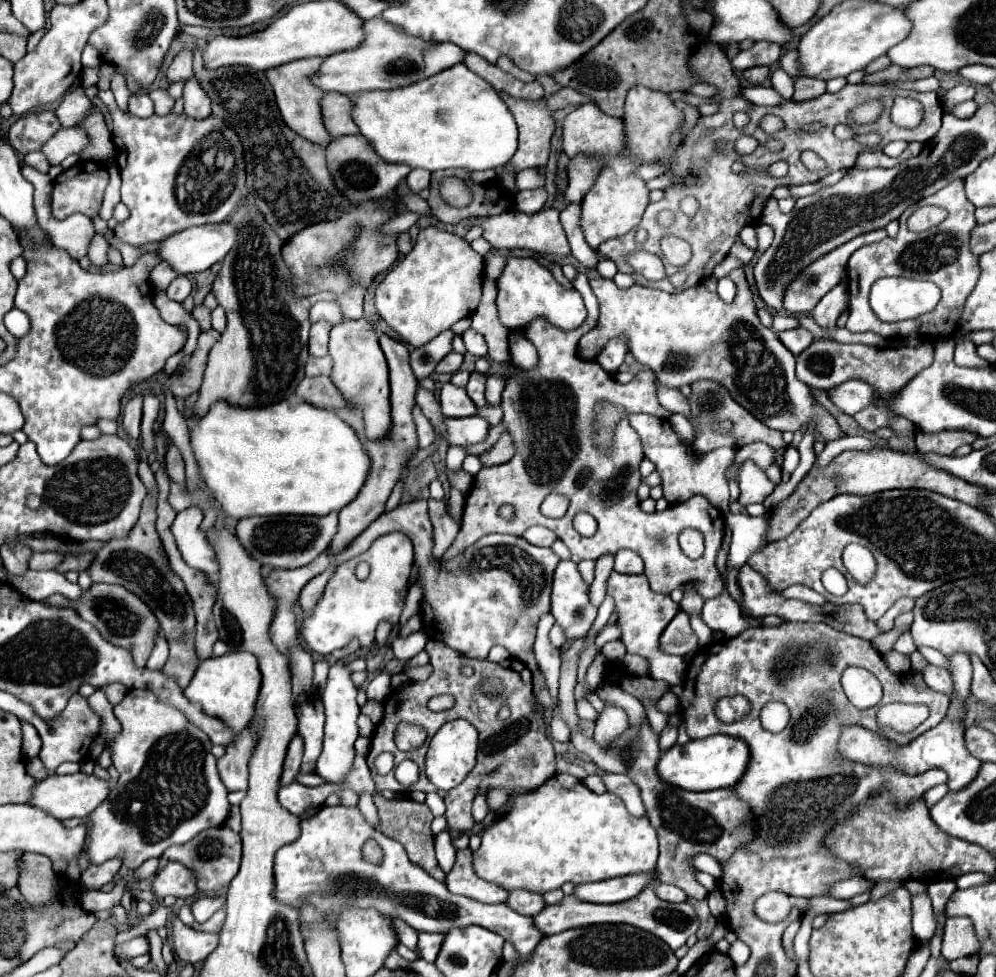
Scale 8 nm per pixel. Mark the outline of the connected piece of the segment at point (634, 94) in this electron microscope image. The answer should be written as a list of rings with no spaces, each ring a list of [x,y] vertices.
[[[637,85],[627,95],[623,121],[625,121],[625,133],[627,133],[627,141],[631,147],[631,155],[641,159],[643,163],[649,163],[649,161],[657,161],[657,159],[671,155],[669,141],[671,141],[673,131],[681,127],[683,113],[677,111],[677,107],[669,95],[663,95],[661,91],[651,91],[647,87]]]

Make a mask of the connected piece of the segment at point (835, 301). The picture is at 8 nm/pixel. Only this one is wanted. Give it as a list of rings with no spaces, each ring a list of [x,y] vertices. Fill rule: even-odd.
[[[837,285],[833,287],[813,309],[813,319],[821,329],[831,329],[835,327],[839,315],[847,309],[847,289],[845,285]]]

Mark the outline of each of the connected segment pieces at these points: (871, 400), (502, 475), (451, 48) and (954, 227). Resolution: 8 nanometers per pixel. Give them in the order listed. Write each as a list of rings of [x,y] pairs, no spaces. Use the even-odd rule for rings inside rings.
[[[851,379],[829,391],[831,401],[847,415],[855,415],[865,407],[875,405],[875,387],[861,379]]]
[[[579,273],[575,277],[577,283],[577,289],[579,293],[583,295],[585,307],[587,307],[588,316],[575,331],[563,331],[563,329],[555,329],[553,325],[549,325],[547,321],[543,319],[537,319],[533,321],[529,327],[527,327],[527,339],[533,341],[533,345],[537,347],[539,351],[539,365],[531,371],[519,371],[517,375],[509,377],[507,379],[507,385],[505,385],[505,391],[503,391],[503,421],[507,423],[509,427],[509,433],[515,441],[515,447],[517,447],[517,453],[511,461],[503,463],[503,465],[497,465],[497,467],[485,467],[477,473],[475,477],[475,483],[471,487],[471,491],[467,493],[467,499],[465,499],[465,511],[463,511],[463,519],[461,519],[461,531],[455,539],[455,543],[445,551],[443,559],[451,559],[455,553],[463,551],[465,547],[473,545],[477,539],[481,539],[483,535],[491,535],[491,533],[511,533],[511,535],[523,535],[523,531],[527,531],[529,527],[533,525],[543,525],[543,527],[549,527],[557,533],[557,537],[569,547],[571,551],[571,561],[573,563],[579,563],[583,559],[599,559],[601,555],[613,555],[613,549],[633,549],[637,551],[643,561],[645,561],[645,577],[649,579],[649,585],[655,593],[671,593],[673,589],[693,589],[695,587],[695,593],[699,593],[705,601],[707,599],[713,599],[715,593],[723,593],[723,579],[721,579],[721,573],[717,571],[715,567],[715,557],[721,549],[721,539],[723,539],[723,533],[725,533],[725,523],[723,523],[723,515],[717,507],[713,507],[705,497],[701,495],[695,495],[683,503],[675,503],[671,507],[667,507],[663,513],[645,513],[641,511],[639,507],[639,499],[637,499],[637,487],[641,483],[641,473],[639,473],[639,463],[643,459],[643,447],[641,447],[641,439],[637,435],[635,429],[629,427],[629,421],[623,419],[619,421],[619,425],[615,427],[615,443],[613,443],[613,453],[599,453],[599,449],[595,449],[593,445],[593,437],[591,437],[591,429],[593,429],[593,407],[599,399],[609,399],[611,403],[615,405],[625,405],[627,413],[651,413],[655,417],[670,417],[671,423],[675,433],[679,440],[688,448],[690,456],[694,455],[693,451],[693,426],[690,421],[681,414],[673,414],[663,409],[657,401],[657,395],[655,395],[655,375],[651,371],[645,371],[645,373],[639,373],[633,377],[633,381],[621,385],[613,379],[613,375],[605,373],[601,369],[599,363],[595,361],[585,361],[585,359],[579,359],[577,353],[575,353],[575,345],[579,343],[579,339],[595,327],[599,319],[599,306],[598,301],[595,299],[595,295],[591,293],[591,287],[589,287],[589,279]],[[581,473],[587,473],[587,481],[585,483],[579,483],[579,475]],[[549,493],[559,493],[559,495],[565,495],[569,499],[569,511],[565,517],[561,519],[549,519],[541,513],[541,503],[543,499],[549,495]],[[505,503],[511,503],[515,507],[515,519],[513,521],[505,521],[503,517],[499,517],[497,509]],[[579,511],[587,511],[591,513],[597,523],[599,523],[599,529],[593,537],[581,537],[571,521],[573,521],[573,515],[579,513]],[[683,529],[699,529],[705,537],[705,553],[699,557],[699,559],[689,559],[681,549],[679,549],[679,543],[677,543],[677,537]]]
[[[375,17],[365,21],[365,41],[359,49],[351,49],[327,57],[319,73],[311,79],[315,85],[321,85],[321,89],[325,91],[337,91],[345,95],[357,95],[375,89],[397,89],[427,79],[457,63],[463,63],[463,55],[467,55],[467,51],[463,51],[455,43],[423,41],[407,35],[397,25],[391,25],[381,17]]]
[[[955,179],[943,191],[939,191],[931,197],[925,197],[921,201],[921,207],[923,205],[937,205],[937,207],[943,207],[949,211],[949,217],[941,225],[937,225],[935,229],[929,229],[921,235],[911,233],[907,229],[907,217],[917,207],[917,205],[913,205],[901,215],[901,219],[899,219],[901,229],[899,229],[899,235],[895,239],[885,239],[885,241],[879,241],[875,245],[861,247],[851,255],[851,259],[847,263],[847,275],[849,275],[849,283],[847,283],[847,287],[849,287],[847,329],[851,333],[873,331],[885,339],[903,339],[907,335],[921,333],[923,339],[931,339],[931,341],[941,339],[941,337],[949,337],[955,333],[959,319],[961,319],[961,313],[963,313],[965,299],[973,291],[977,277],[979,277],[979,261],[969,249],[969,233],[977,225],[975,215],[973,215],[975,205],[965,197],[963,185],[965,185],[963,179]],[[895,275],[933,281],[943,293],[935,311],[927,313],[927,317],[917,317],[915,321],[899,321],[895,325],[883,325],[883,321],[875,317],[875,313],[871,313],[871,305],[867,305],[867,297],[869,297],[871,285],[877,279],[895,277]]]

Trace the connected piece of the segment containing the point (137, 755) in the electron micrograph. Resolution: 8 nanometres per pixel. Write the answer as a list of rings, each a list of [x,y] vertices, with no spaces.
[[[131,689],[125,699],[115,705],[115,717],[123,725],[119,737],[113,741],[113,765],[119,771],[119,781],[113,787],[111,797],[107,797],[107,801],[103,801],[103,805],[99,805],[93,813],[81,819],[64,820],[63,824],[67,828],[89,825],[89,845],[85,855],[91,865],[101,865],[119,857],[123,867],[137,869],[143,861],[161,857],[167,847],[187,843],[197,833],[223,825],[231,805],[227,801],[227,789],[215,767],[217,759],[209,753],[209,737],[199,727],[191,725],[179,709],[159,701],[153,693]]]

